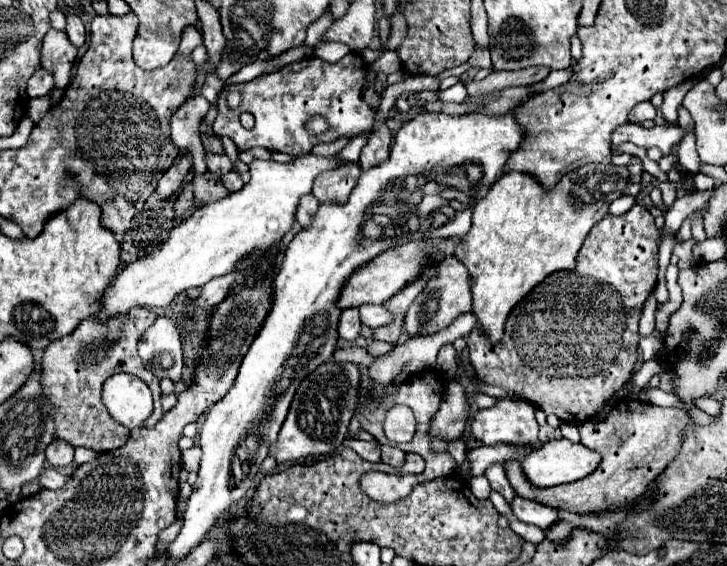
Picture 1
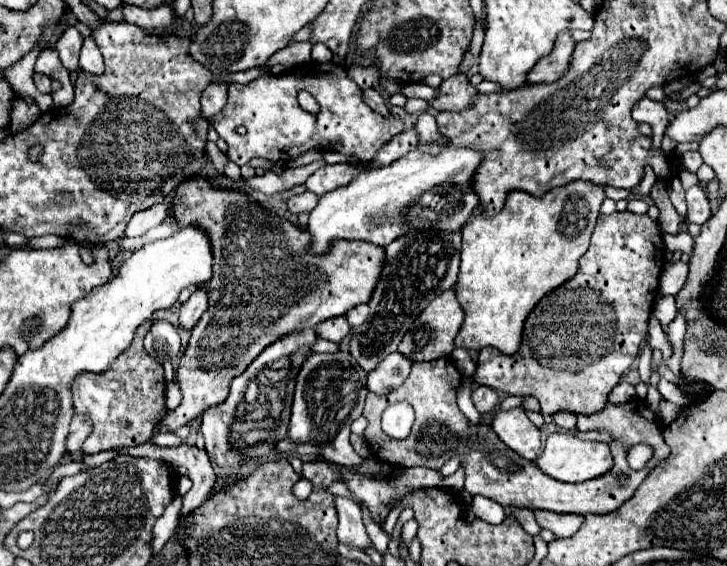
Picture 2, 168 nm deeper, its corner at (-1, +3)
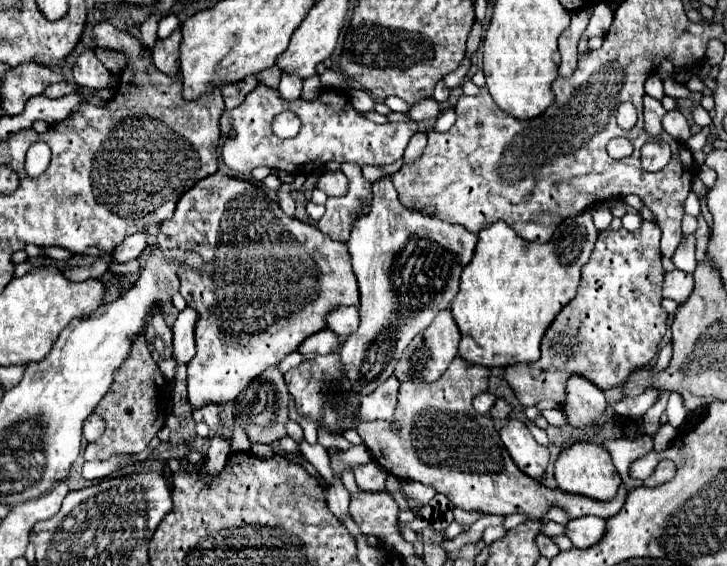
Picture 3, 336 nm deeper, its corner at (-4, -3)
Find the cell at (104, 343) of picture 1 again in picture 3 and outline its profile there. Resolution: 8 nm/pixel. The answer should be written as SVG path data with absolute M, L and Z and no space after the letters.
M138 334L132 340L130 356L122 362L122 366L114 372L114 382L110 384L110 390L94 410L96 414L102 414L106 420L106 430L98 438L98 442L90 442L84 450L84 460L106 460L114 454L120 454L124 448L124 454L140 454L146 450L150 440L156 436L158 428L164 426L166 420L166 404L168 404L168 384L164 374L160 372L158 364L152 360L144 334Z

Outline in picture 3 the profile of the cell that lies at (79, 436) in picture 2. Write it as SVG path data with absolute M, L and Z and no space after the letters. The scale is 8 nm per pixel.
M90 414L90 416L86 418L86 422L84 422L84 438L86 438L88 442L96 442L96 440L102 436L104 426L106 426L106 422L104 422L102 416Z

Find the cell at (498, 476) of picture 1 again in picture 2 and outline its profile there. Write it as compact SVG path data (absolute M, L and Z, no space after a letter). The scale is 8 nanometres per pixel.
M511 508L511 512L513 512L513 516L515 516L515 520L531 534L531 536L535 536L541 528L539 528L539 524L535 522L535 518L533 518L533 512L531 510L523 510L523 508Z

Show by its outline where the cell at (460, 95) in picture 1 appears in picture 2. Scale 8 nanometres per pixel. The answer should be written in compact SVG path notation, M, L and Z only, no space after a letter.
M411 82L411 84L405 84L403 90L401 90L405 96L409 98L423 98L423 100L435 100L439 96L439 90L437 88L431 88L427 84L421 84L421 82Z

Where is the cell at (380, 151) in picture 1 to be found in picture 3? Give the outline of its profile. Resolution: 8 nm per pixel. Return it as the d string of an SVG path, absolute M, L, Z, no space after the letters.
M348 90L348 98L350 98L350 104L358 110L358 112L368 112L374 108L374 100L368 92L364 90Z

